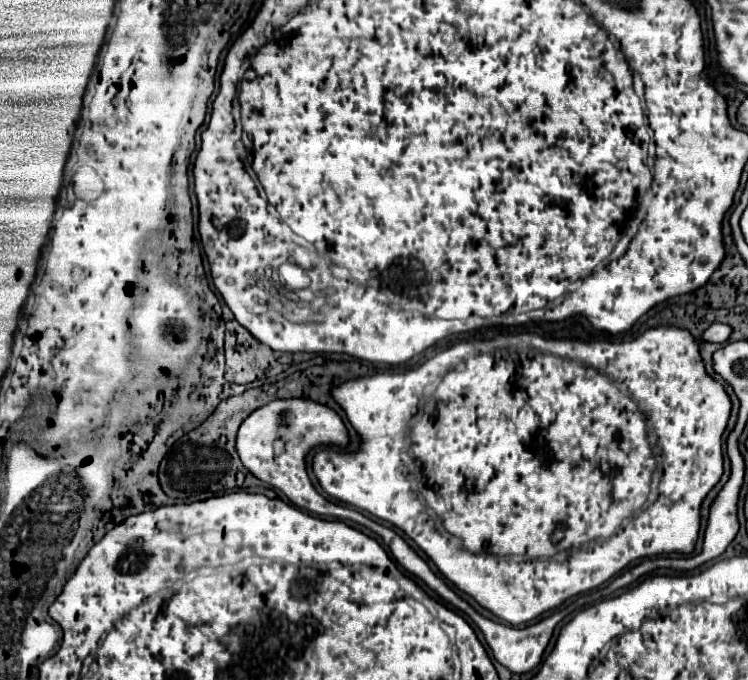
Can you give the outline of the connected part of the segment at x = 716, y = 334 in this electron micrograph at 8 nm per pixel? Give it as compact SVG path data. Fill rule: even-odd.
M712 324L702 338L708 342L728 342L728 336L732 334L732 328L728 324Z

